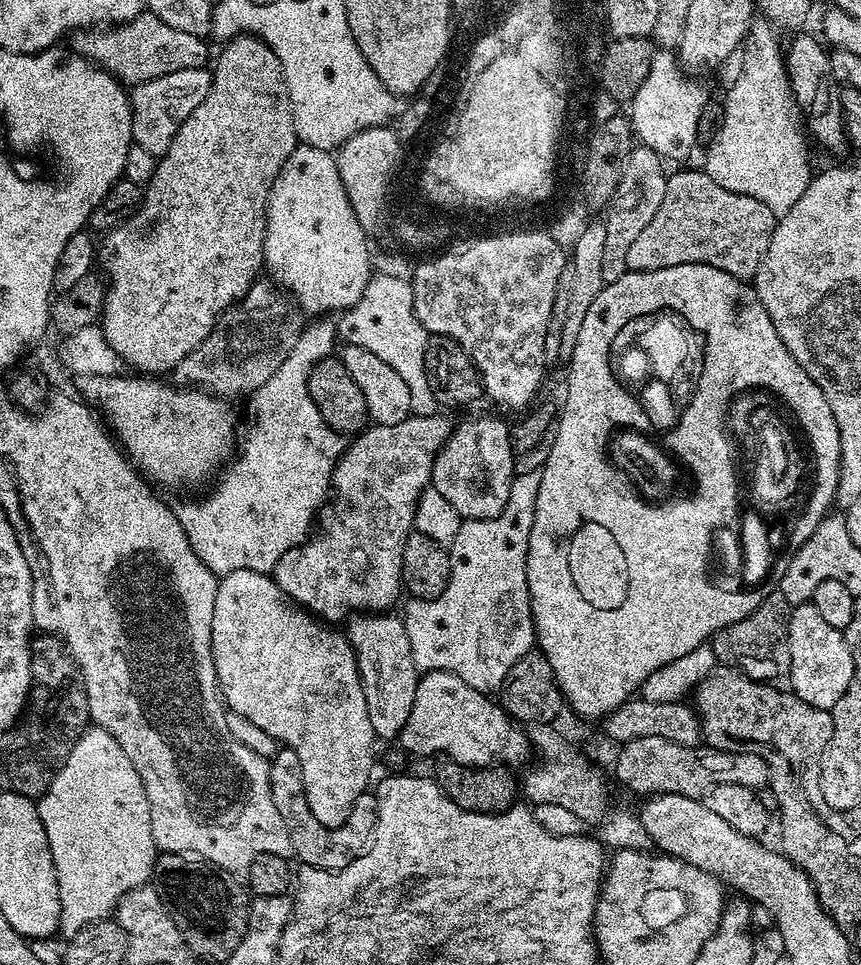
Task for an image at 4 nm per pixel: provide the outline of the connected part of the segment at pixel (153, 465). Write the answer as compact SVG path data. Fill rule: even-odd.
M82 374L75 377L75 391L100 400L108 419L107 427L114 433L119 447L149 481L157 480L172 488L196 484L215 468L216 460L231 450L236 432L228 417L227 399L195 386L171 388L168 384L146 384L121 378Z

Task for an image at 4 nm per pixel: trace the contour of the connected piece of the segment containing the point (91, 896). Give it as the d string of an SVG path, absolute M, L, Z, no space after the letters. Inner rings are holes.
M89 727L76 739L64 765L56 771L44 795L39 797L38 807L54 858L60 899L59 931L65 932L65 937L72 937L80 928L109 917L126 893L145 887L152 880L158 849L150 830L146 790L138 770L134 770L134 762L126 758L126 750L118 746L105 728Z

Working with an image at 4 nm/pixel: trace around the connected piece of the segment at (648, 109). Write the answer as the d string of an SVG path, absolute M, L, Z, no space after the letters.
M653 51L650 74L646 74L646 82L634 94L631 112L635 139L668 162L686 159L692 148L697 147L698 118L706 103L703 86L696 80L687 80L680 73L677 57L673 53L672 56L668 52Z

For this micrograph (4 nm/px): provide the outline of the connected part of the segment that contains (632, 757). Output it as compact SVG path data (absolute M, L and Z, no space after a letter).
M636 738L624 744L616 756L616 776L640 798L682 794L703 797L718 786L733 784L753 790L767 789L768 767L758 754L721 752L718 748L697 746L687 748L666 738Z

